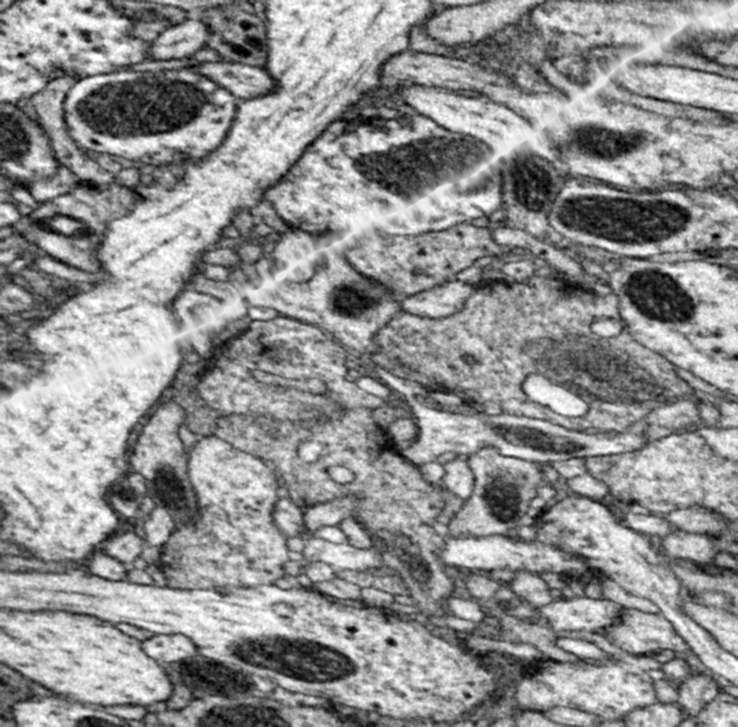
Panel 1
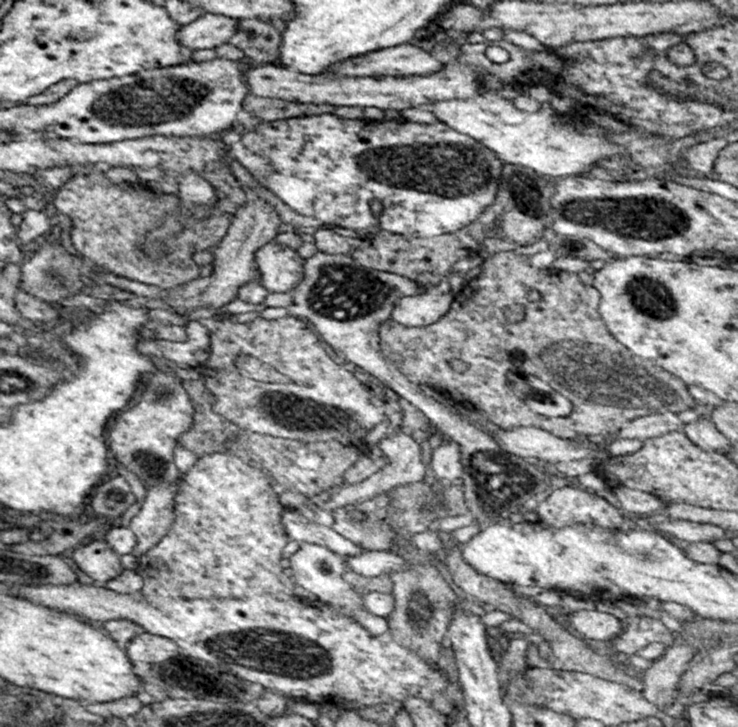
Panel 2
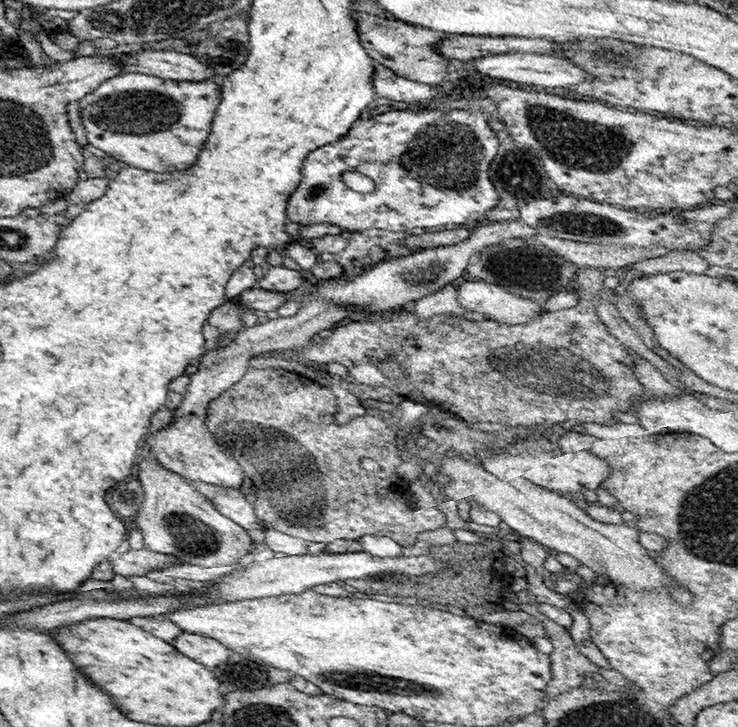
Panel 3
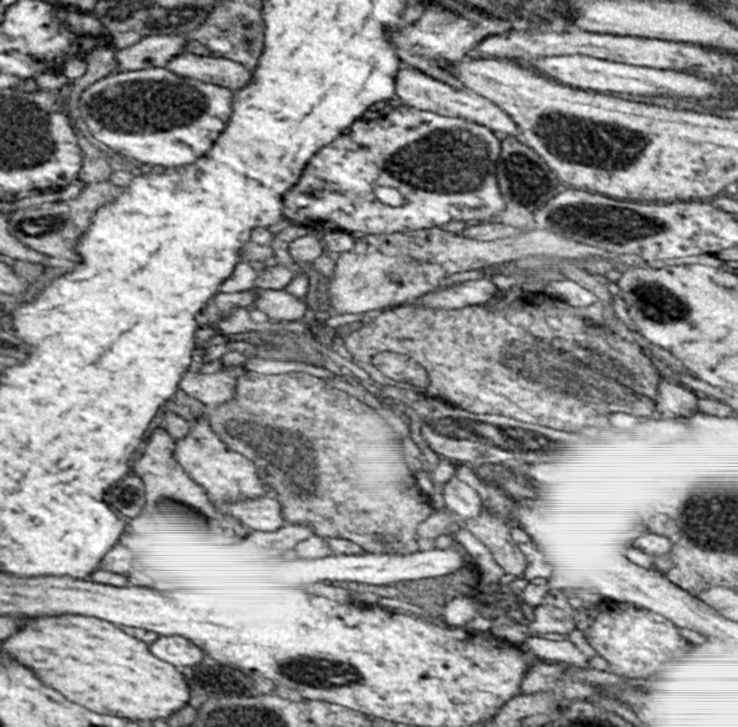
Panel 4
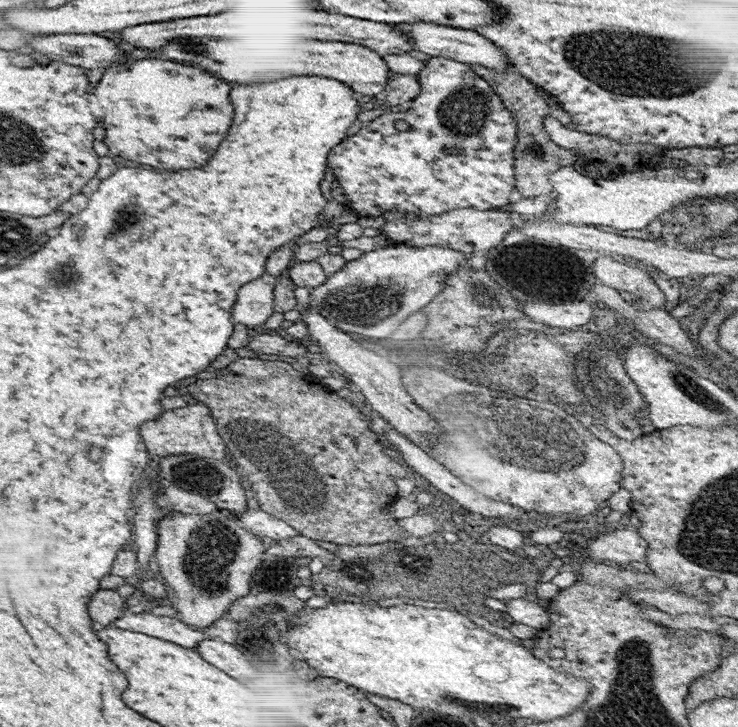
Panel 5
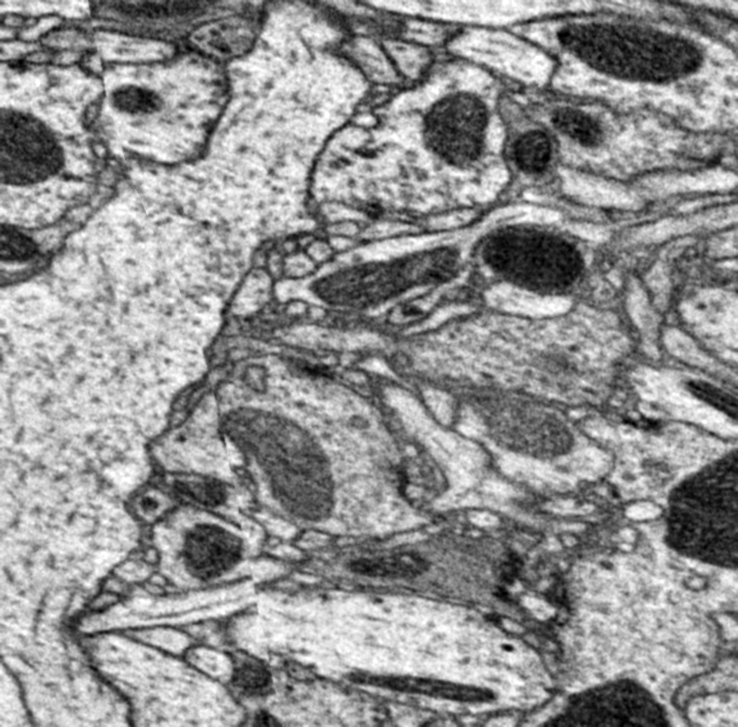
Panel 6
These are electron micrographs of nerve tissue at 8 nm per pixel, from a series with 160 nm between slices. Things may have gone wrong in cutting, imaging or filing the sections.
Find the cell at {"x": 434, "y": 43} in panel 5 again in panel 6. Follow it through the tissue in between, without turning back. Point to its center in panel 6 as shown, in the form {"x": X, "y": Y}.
{"x": 495, "y": 50}

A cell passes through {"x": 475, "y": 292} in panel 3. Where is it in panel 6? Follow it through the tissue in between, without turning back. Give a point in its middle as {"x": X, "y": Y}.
{"x": 500, "y": 297}

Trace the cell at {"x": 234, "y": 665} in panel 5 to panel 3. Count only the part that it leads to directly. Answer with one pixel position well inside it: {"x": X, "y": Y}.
{"x": 207, "y": 651}

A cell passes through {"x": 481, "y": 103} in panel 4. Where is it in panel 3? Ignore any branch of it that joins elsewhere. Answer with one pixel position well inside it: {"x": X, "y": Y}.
{"x": 386, "y": 85}

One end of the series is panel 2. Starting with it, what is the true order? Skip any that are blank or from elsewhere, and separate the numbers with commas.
2, 1, 4, 3, 6, 5

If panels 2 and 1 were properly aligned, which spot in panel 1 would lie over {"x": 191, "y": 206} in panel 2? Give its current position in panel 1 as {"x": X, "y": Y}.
{"x": 186, "y": 209}

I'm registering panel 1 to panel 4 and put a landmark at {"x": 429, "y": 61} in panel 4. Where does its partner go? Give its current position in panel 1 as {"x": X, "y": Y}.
{"x": 424, "y": 64}

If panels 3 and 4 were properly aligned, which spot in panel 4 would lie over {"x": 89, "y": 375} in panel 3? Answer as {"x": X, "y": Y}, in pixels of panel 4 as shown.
{"x": 98, "y": 372}

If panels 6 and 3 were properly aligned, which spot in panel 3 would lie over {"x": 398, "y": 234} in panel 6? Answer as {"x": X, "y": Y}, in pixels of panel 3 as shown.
{"x": 392, "y": 247}

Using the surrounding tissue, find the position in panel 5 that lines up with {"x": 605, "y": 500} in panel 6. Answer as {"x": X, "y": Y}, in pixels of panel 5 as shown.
{"x": 608, "y": 510}

